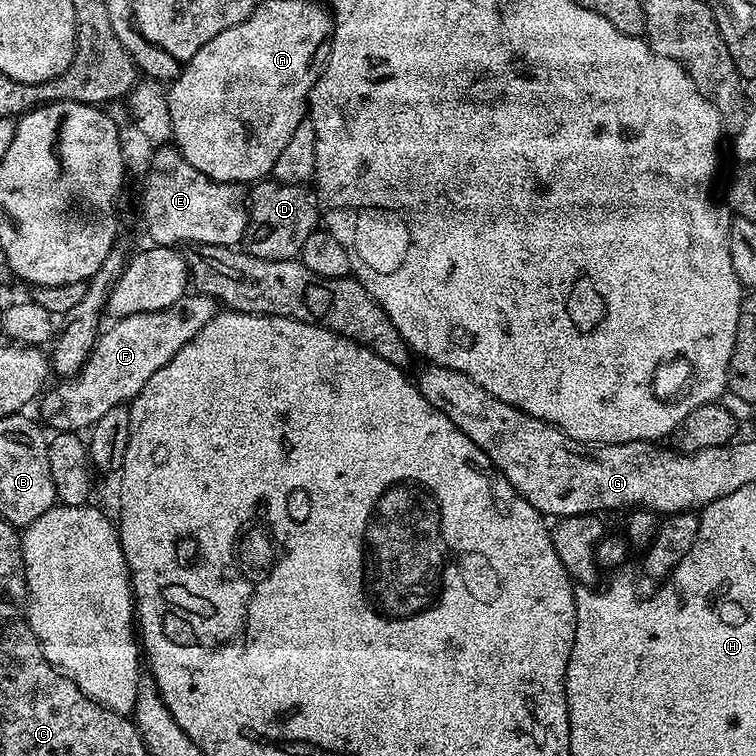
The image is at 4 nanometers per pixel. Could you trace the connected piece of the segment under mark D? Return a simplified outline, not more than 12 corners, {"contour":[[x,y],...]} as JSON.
{"contour":[[257,181],[244,250],[297,259],[322,218],[307,185]]}

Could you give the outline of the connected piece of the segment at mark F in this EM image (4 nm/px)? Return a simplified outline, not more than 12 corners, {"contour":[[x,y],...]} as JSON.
{"contour":[[213,296],[113,319],[39,401],[79,433],[135,400],[213,320]]}

